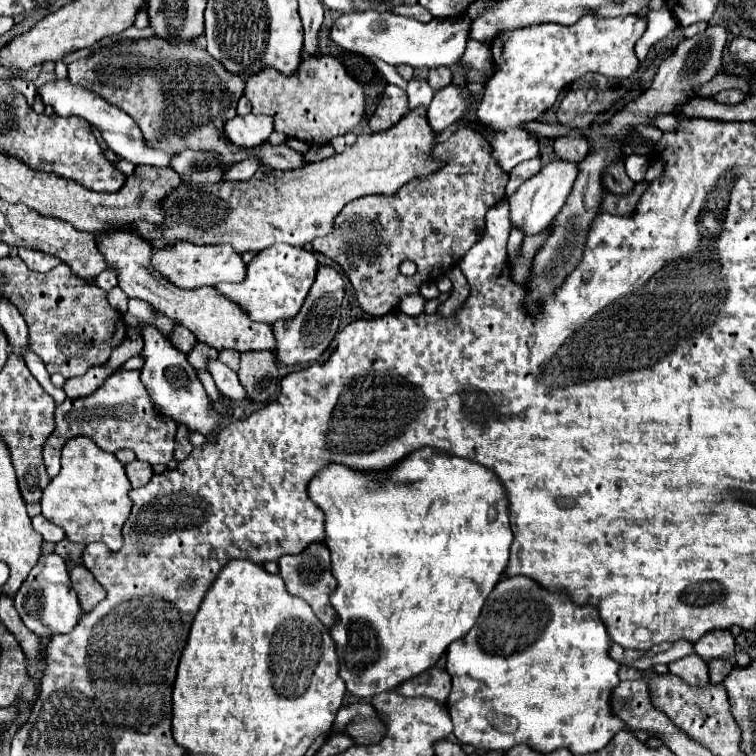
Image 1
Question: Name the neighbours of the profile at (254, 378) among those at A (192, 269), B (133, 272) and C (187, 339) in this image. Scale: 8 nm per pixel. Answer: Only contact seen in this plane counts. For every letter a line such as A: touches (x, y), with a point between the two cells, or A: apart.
A: apart
B: touches (258, 350)
C: apart

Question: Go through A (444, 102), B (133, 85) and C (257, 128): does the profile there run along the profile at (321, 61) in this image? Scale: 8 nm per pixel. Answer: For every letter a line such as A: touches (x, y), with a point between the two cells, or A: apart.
A: apart
B: touches (243, 87)
C: touches (267, 115)

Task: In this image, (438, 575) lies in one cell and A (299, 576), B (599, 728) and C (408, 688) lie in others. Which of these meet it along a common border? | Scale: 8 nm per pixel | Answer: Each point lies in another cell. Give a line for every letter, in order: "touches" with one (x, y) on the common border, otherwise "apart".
A: touches (334, 587)
B: touches (477, 618)
C: touches (420, 673)

